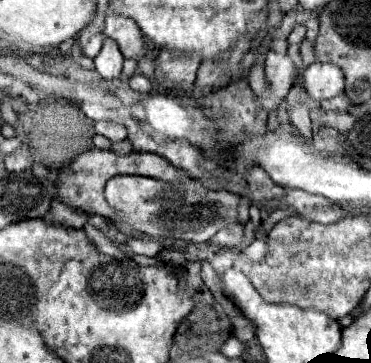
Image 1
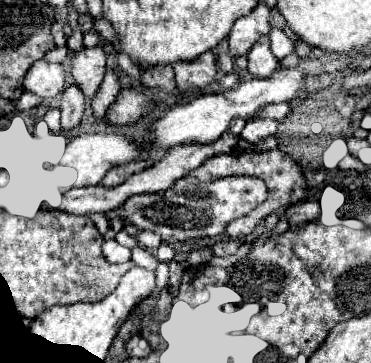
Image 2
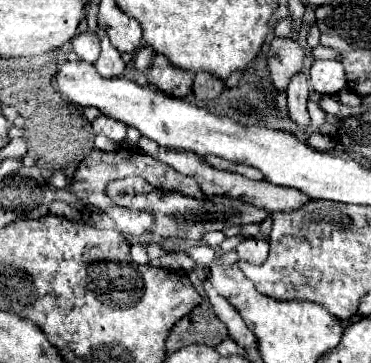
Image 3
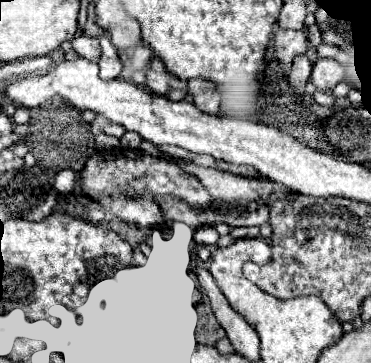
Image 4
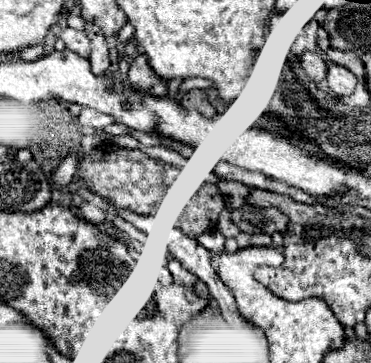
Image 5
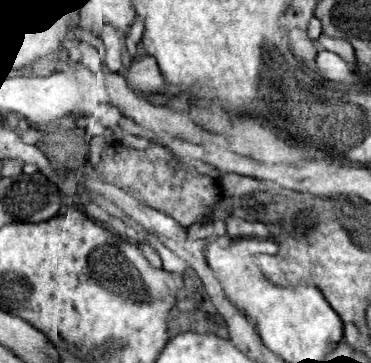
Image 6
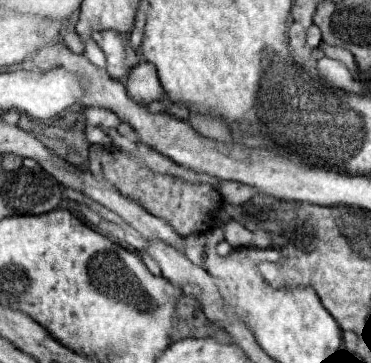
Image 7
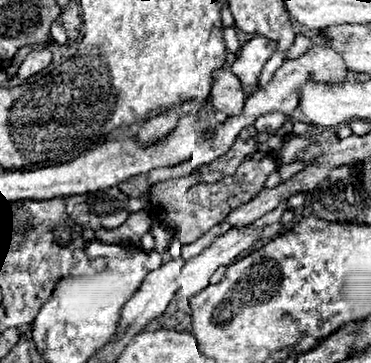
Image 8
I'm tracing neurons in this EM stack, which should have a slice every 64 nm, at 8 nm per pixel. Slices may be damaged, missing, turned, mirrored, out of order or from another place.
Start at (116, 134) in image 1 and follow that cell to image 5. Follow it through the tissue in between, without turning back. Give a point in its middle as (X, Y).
(88, 117)

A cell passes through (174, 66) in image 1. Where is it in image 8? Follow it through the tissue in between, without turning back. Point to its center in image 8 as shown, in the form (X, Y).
(226, 94)

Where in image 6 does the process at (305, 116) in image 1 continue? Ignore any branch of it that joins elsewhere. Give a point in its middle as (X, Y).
(306, 48)

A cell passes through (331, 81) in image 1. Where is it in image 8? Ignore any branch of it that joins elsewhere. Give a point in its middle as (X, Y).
(37, 61)

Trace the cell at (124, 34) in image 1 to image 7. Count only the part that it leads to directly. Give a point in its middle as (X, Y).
(107, 7)

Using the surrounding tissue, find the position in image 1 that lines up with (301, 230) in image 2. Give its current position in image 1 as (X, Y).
(69, 230)

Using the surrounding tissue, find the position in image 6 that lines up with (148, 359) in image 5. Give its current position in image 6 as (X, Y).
(136, 344)

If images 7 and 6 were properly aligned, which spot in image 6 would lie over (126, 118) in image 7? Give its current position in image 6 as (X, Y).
(127, 111)

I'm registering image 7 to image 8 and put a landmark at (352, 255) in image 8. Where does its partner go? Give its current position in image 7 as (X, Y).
(17, 248)

